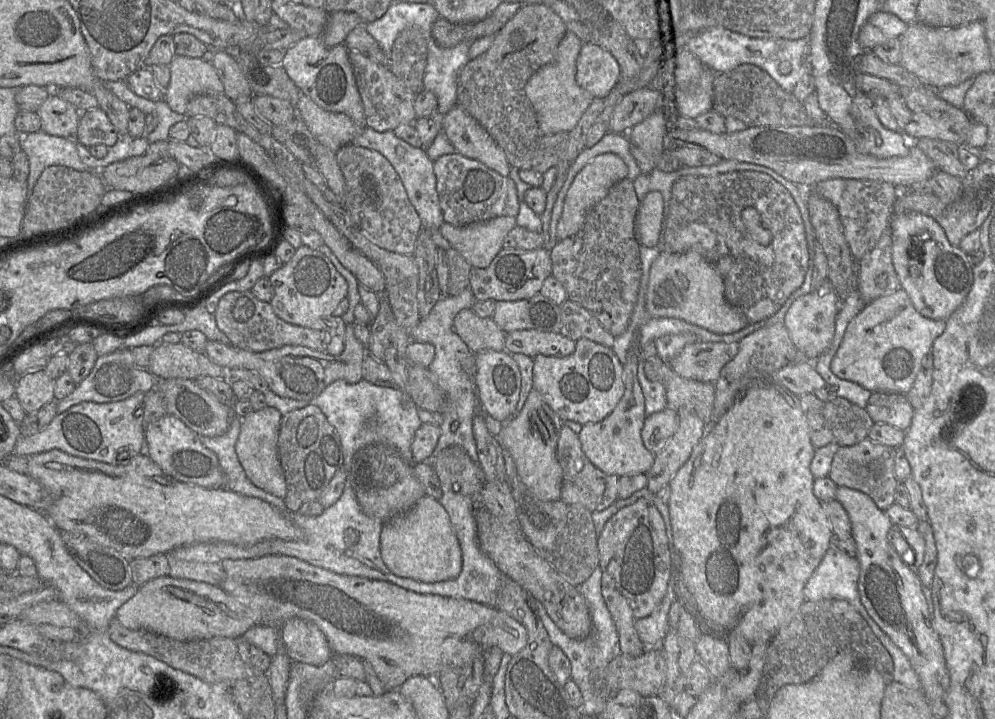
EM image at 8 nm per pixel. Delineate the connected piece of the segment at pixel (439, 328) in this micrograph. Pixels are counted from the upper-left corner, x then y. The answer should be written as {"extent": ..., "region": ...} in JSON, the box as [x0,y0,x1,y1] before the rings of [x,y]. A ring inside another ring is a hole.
{"extent":[409,287,479,468],"region":[[[469,287],[458,295],[442,296],[429,315],[424,319],[420,319],[418,324],[409,332],[413,342],[427,342],[435,347],[434,358],[428,370],[447,398],[447,410],[442,414],[442,424],[440,426],[441,435],[433,454],[424,462],[433,468],[438,454],[443,449],[454,445],[462,446],[471,459],[478,463],[477,446],[473,434],[473,420],[479,412],[479,401],[473,380],[462,369],[459,362],[461,355],[468,353],[470,350],[453,330],[456,315],[463,309],[472,308],[474,303],[475,297]]]}

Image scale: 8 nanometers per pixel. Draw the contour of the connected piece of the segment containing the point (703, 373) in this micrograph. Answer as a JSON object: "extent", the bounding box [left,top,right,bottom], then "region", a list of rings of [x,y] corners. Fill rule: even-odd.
{"extent":[668,342,739,383],"region":[[[694,342],[668,364],[681,377],[700,382],[715,383],[721,369],[732,360],[739,350],[739,343]]]}

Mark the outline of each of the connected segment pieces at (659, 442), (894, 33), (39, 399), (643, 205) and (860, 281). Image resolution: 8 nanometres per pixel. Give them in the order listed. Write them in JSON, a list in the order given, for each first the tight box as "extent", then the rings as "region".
[{"extent":[641,407,678,455],"region":[[[667,407],[647,416],[641,432],[644,446],[654,455],[658,454],[675,434],[678,424],[678,412]]]},{"extent":[858,10,908,50],"region":[[[879,10],[872,14],[859,31],[858,41],[864,50],[873,49],[890,39],[900,38],[908,28],[908,23],[896,15]]]},{"extent":[15,369,55,413],"region":[[[40,369],[30,371],[16,380],[15,397],[26,413],[34,412],[54,401],[55,380]]]},{"extent":[634,191,663,248],"region":[[[653,191],[645,195],[639,202],[634,233],[639,245],[653,248],[658,243],[661,229],[663,201],[659,192]]]},{"extent":[857,230,902,304],"region":[[[886,230],[876,246],[858,263],[857,289],[867,304],[876,298],[902,289],[892,263],[892,237]]]}]

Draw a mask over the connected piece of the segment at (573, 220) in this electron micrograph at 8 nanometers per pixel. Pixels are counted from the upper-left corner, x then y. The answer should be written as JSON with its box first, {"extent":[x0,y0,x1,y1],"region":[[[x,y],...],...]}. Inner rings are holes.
{"extent":[556,153,627,241],"region":[[[605,153],[590,160],[576,175],[567,191],[556,227],[557,241],[576,234],[582,227],[588,211],[607,195],[615,183],[624,178],[627,178],[627,167],[617,155]]]}

